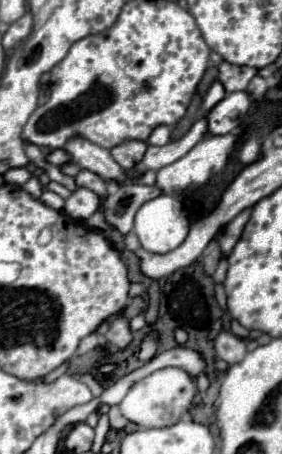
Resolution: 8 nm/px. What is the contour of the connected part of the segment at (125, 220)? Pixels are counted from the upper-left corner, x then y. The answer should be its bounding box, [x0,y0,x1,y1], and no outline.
[104,183,160,233]

